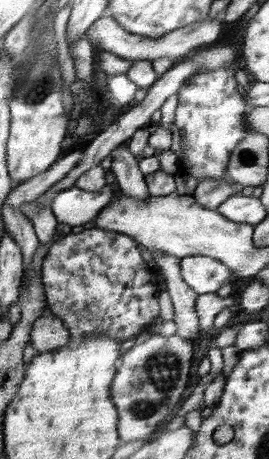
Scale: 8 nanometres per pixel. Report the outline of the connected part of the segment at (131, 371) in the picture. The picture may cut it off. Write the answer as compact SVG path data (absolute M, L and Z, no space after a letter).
M152 336L143 343L136 343L121 356L121 371L117 371L112 382L112 397L121 411L121 443L140 440L151 435L157 425L173 411L179 403L183 389L191 375L193 345L183 341L183 336Z

